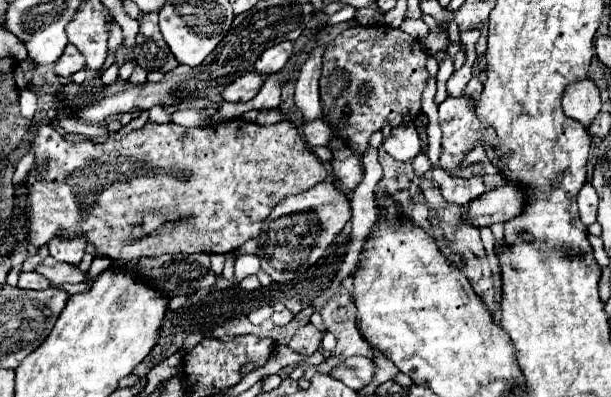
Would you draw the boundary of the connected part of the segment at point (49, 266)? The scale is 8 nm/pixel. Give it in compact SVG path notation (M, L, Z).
M47 256L47 260L43 260L37 266L37 272L43 274L45 278L51 280L51 284L59 286L59 284L79 284L79 282L91 282L87 278L87 272L81 272L77 266L69 266L69 264L61 264L55 262L51 256Z

